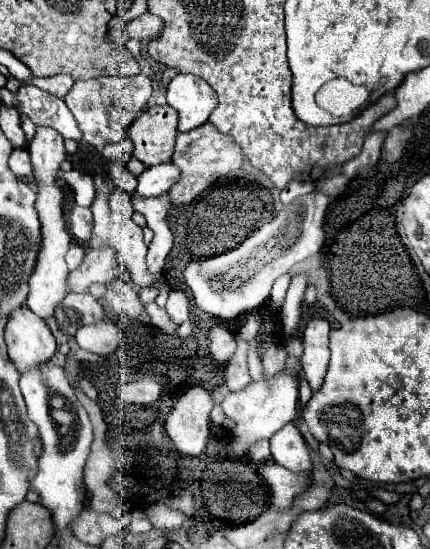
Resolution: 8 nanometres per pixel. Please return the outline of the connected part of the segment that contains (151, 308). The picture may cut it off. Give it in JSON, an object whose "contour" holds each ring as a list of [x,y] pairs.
{"contour":[[[146,303],[146,305],[144,305],[144,311],[148,313],[150,321],[152,321],[156,327],[160,327],[164,333],[168,333],[168,335],[174,335],[174,333],[176,333],[178,325],[172,323],[170,315],[166,313],[166,309],[160,309],[156,303]]]}

